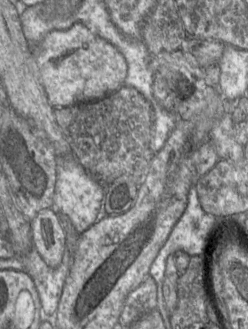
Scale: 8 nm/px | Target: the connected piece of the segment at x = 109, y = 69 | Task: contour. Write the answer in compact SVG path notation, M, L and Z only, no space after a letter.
M80 22L67 30L49 32L33 49L33 54L41 83L53 108L99 100L119 89L127 76L127 63L121 52Z

